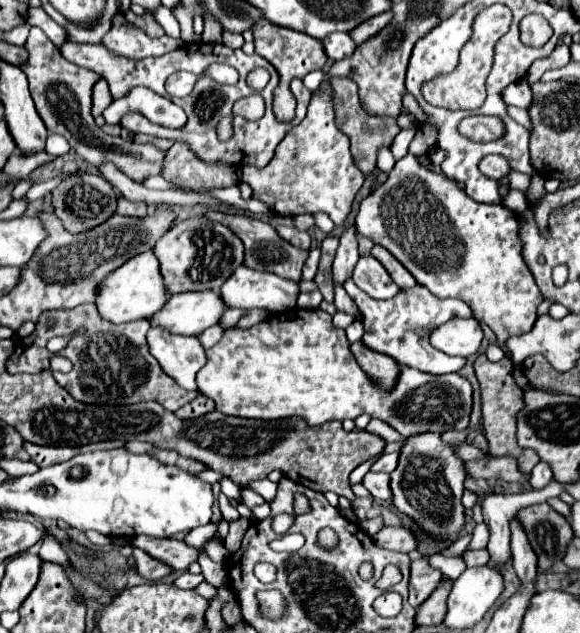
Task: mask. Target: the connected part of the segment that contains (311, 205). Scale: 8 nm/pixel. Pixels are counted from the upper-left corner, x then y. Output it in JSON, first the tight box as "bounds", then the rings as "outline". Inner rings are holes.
{"bounds":[241,86,363,226],"outline":[[[331,86],[313,98],[307,116],[295,126],[283,142],[275,148],[271,162],[265,168],[245,166],[241,180],[249,182],[251,198],[261,200],[273,214],[295,218],[299,214],[325,212],[337,226],[343,226],[351,214],[351,204],[357,190],[363,186],[363,174],[353,164],[349,152],[349,138],[335,126],[331,104]]]}

